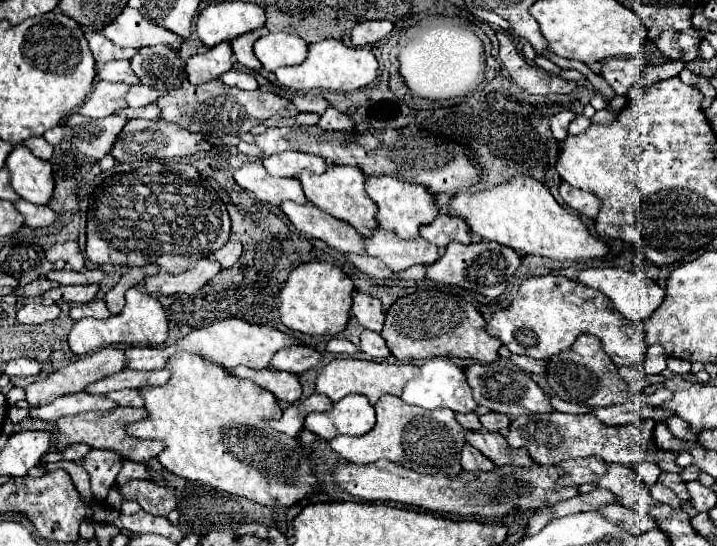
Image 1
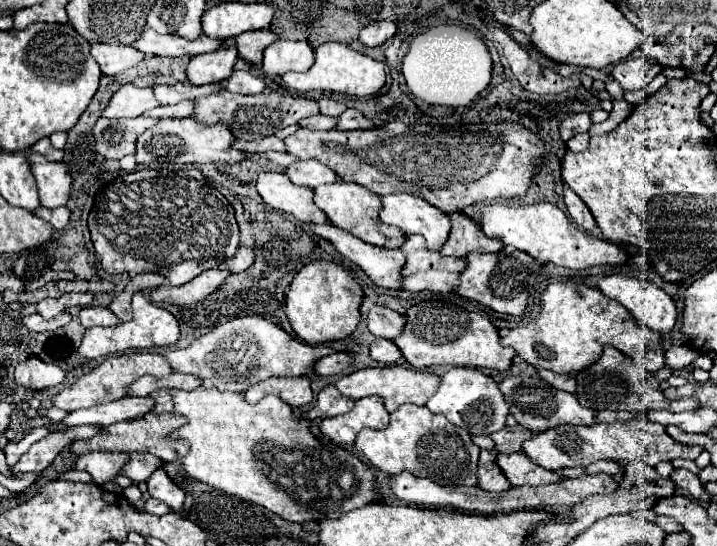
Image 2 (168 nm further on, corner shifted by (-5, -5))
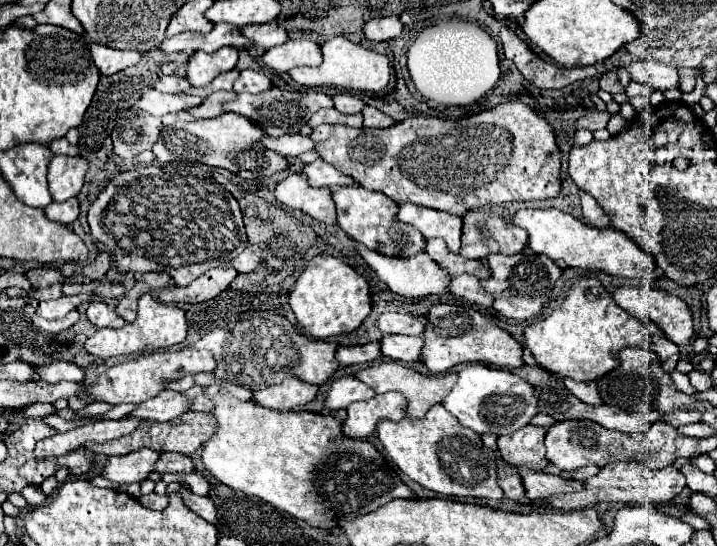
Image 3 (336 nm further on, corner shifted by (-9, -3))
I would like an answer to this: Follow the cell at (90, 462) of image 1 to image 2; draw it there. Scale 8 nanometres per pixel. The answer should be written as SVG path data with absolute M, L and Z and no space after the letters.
M133 453L131 455L131 461L129 465L125 467L125 477L133 479L133 481L147 481L149 475L153 471L157 471L159 467L163 467L161 459L155 459L155 455L149 455L149 453Z

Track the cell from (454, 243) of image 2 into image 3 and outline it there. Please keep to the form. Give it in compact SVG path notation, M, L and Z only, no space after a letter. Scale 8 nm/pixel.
M469 211L463 217L463 237L459 255L465 259L485 259L489 253L515 255L525 247L525 229L509 225L491 211Z

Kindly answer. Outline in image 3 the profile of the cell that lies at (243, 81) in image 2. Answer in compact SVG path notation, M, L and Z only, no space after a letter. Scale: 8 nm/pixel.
M243 69L239 73L239 79L235 81L233 85L233 91L235 93L261 93L261 91L267 91L271 87L271 81L267 75L259 73L259 71L253 71L253 69Z

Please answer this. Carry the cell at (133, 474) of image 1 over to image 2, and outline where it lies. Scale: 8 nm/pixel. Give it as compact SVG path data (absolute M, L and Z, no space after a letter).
M157 469L149 479L147 479L147 491L151 497L163 501L165 505L169 505L175 513L183 513L183 491L171 481L171 477L163 471Z

